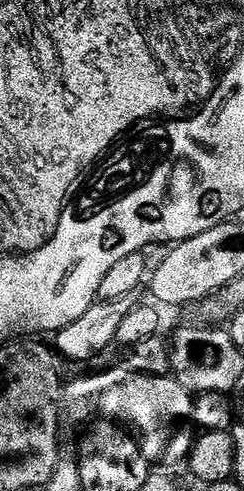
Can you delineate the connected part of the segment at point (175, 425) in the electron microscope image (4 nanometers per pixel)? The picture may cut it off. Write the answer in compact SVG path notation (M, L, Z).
M126 366L111 368L108 372L95 372L92 376L79 376L68 388L67 385L65 388L66 415L68 412L75 420L88 419L87 421L100 416L112 422L122 422L124 425L130 426L137 433L139 448L145 454L148 462L163 459L183 462L191 455L193 428L189 421L194 405L192 393L184 390L170 375L147 376L144 372L132 372Z

